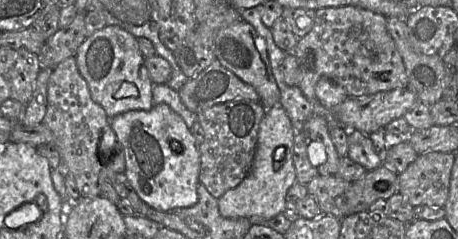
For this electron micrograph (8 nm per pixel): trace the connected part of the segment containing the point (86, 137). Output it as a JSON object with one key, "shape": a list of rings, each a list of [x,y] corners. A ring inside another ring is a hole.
{"shape":[[[76,57],[63,60],[53,69],[47,96],[47,112],[43,122],[54,135],[65,172],[75,177],[81,197],[99,196],[103,183],[111,182],[112,176],[117,173],[125,173],[125,153],[117,141],[108,159],[103,157],[101,139],[105,127],[110,126],[110,119],[106,111],[93,101],[88,84],[78,70]]]}

